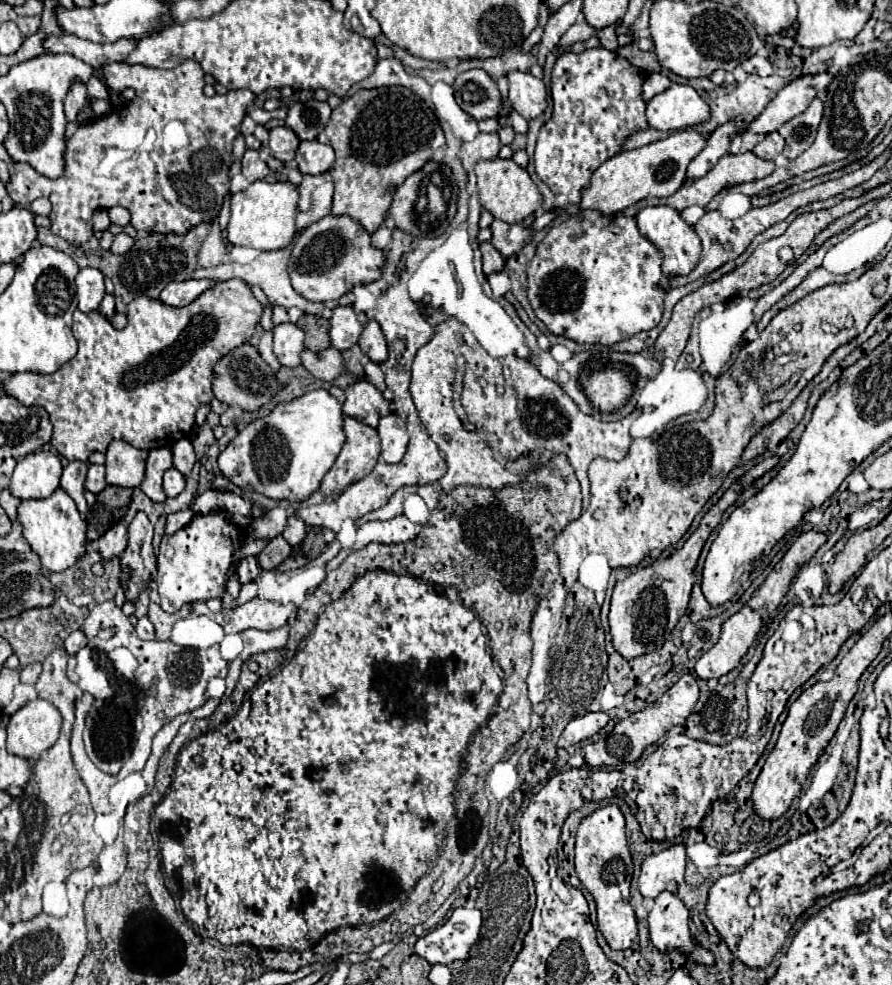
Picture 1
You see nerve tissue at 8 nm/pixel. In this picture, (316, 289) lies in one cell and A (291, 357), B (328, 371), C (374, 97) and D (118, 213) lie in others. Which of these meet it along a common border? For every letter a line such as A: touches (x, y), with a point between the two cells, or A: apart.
A: apart
B: apart
C: touches (354, 220)
D: apart

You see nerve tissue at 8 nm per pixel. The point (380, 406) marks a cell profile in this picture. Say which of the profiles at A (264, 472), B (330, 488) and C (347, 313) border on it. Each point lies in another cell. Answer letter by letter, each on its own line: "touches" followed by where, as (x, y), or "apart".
A: touches (342, 410)
B: touches (361, 421)
C: apart

